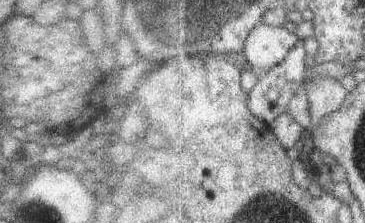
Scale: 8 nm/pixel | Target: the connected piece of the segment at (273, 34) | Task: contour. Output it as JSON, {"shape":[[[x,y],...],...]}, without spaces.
{"shape":[[[262,22],[250,35],[245,54],[255,70],[267,72],[281,65],[300,41],[288,28]]]}

